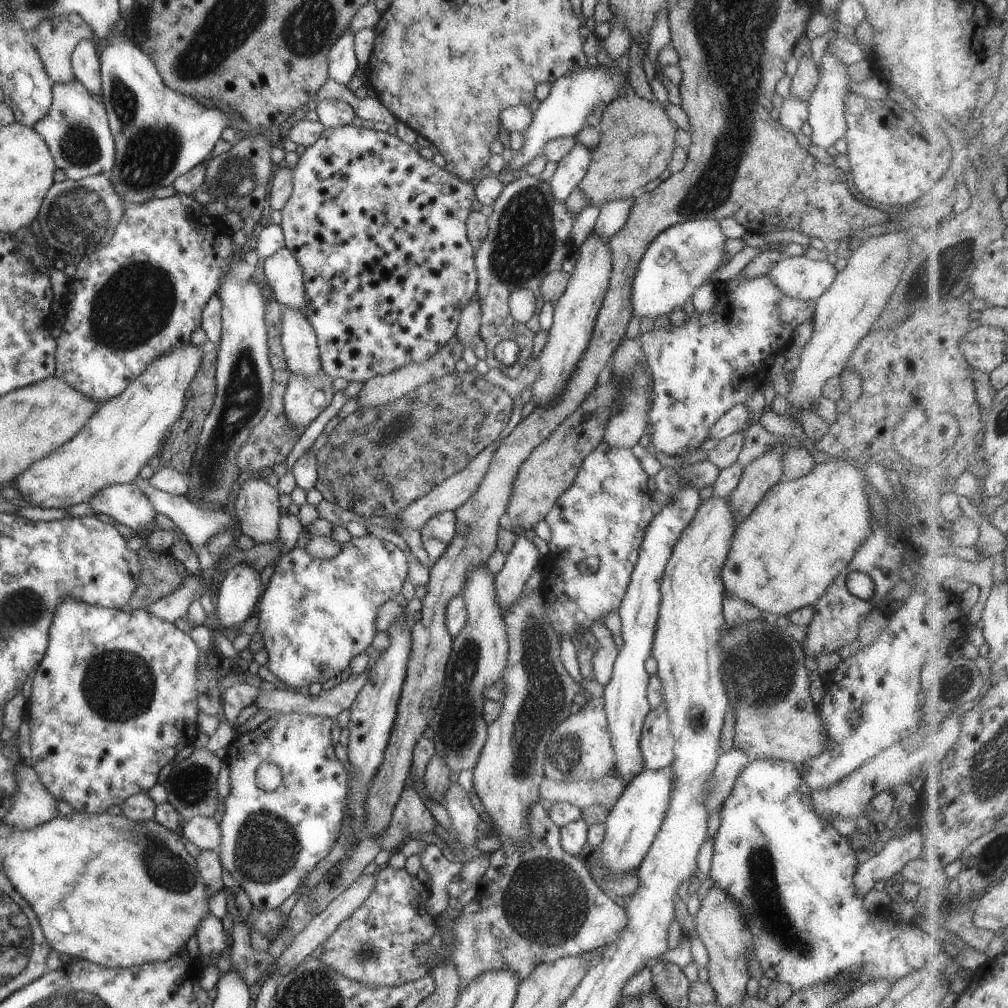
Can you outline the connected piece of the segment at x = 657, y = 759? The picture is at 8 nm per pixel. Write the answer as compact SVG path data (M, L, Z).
M663 700L644 716L639 737L639 750L645 769L657 770L670 765L674 759L674 738L670 733Z

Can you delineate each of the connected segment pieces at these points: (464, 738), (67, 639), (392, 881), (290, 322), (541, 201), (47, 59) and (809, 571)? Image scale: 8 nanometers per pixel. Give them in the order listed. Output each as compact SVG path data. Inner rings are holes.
M485 564L468 571L461 594L464 596L467 620L463 628L452 637L451 654L447 659L447 664L445 664L443 688L438 702L439 707L434 708L428 724L433 730L431 740L434 742L434 752L442 756L450 774L472 769L477 762L481 747L486 739L488 727L482 717L482 704L484 702L482 692L486 690L486 687L500 680L507 664L508 651L503 616L498 609L494 596L494 577L487 572Z
M71 597L62 598L55 609L50 627L48 643L43 658L34 668L34 676L27 698L25 717L30 730L30 767L37 773L43 787L57 800L64 800L80 813L105 813L109 806L118 806L133 793L146 792L157 782L157 775L163 766L171 763L175 754L187 744L192 743L197 731L195 671L200 650L185 629L175 623L161 620L146 608L133 610L108 609L89 605Z
M384 864L368 897L322 942L323 951L320 954L322 963L339 971L339 974L347 977L347 980L366 985L367 988L371 985L396 987L429 974L414 955L415 946L429 942L437 929L434 919L424 908L429 892L427 886L419 882L415 876L409 875L405 869L392 869Z
M282 306L282 351L288 370L303 378L323 374L314 330L300 311Z
M523 173L504 185L500 195L493 201L491 208L492 212L487 217L487 234L473 257L476 274L474 297L475 301L480 304L478 339L482 339L486 346L486 358L484 360L486 365L501 371L507 378L514 379L530 357L533 336L540 330L537 315L544 302L538 289L541 279L551 271L561 271L561 262L565 257L569 257L573 253L579 254L578 247L571 245L570 239L567 237L577 214L567 210L564 200L557 200L552 195L550 182L541 181L533 175ZM515 288L527 288L534 296L534 313L526 323L518 323L509 312L508 296ZM504 340L515 341L519 347L515 362L509 366L497 362L492 351L499 341Z
M54 16L39 22L34 28L37 36L35 49L45 72L54 83L64 83L74 78L70 56L81 39L93 39L88 25L75 26L65 16Z
M831 458L829 462L816 463L805 476L796 478L795 480L779 480L763 495L763 498L755 505L755 508L734 527L727 556L720 568L720 579L724 586L724 594L727 597L747 602L752 607L758 608L760 611L769 612L771 615L785 617L798 608L815 604L815 601L831 584L832 579L849 564L855 549L865 540L865 537L872 529L873 518L870 516L869 505L867 504L867 498L863 490L867 482L863 479L863 470L857 468L855 465L854 460Z

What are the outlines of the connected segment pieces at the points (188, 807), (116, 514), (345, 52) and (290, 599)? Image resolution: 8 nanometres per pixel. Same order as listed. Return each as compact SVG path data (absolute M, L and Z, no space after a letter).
M194 748L187 758L174 764L162 784L166 801L173 806L183 820L188 821L195 815L212 817L216 811L218 792L215 789L215 776L219 772L221 760L214 753L203 748Z
M135 483L106 485L89 500L89 506L97 514L106 514L131 528L135 533L139 530L155 530L155 512L150 500L139 490Z
M348 28L331 45L327 62L328 78L332 78L340 86L347 86L351 77L358 70L355 55L353 55L353 34Z
M367 534L361 537L351 537L341 547L341 550L330 559L316 559L309 556L305 548L293 547L290 551L284 552L277 559L274 571L268 579L266 588L260 594L261 598L257 601L257 611L255 612L257 617L256 632L261 635L268 654L268 661L265 666L269 672L277 676L287 687L302 691L312 682L322 684L328 678L339 676L349 666L351 658L363 652L371 644L372 638L376 633L375 619L379 606L393 598L400 598L400 584L407 581L407 558L403 551L404 549L401 549L398 545L394 545L392 542L383 542L374 535Z

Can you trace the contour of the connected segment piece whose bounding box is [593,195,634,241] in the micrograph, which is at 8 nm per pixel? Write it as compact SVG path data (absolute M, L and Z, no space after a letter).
M634 195L604 202L599 206L600 211L598 212L593 230L595 230L602 239L607 241L619 227L625 224L633 200Z

